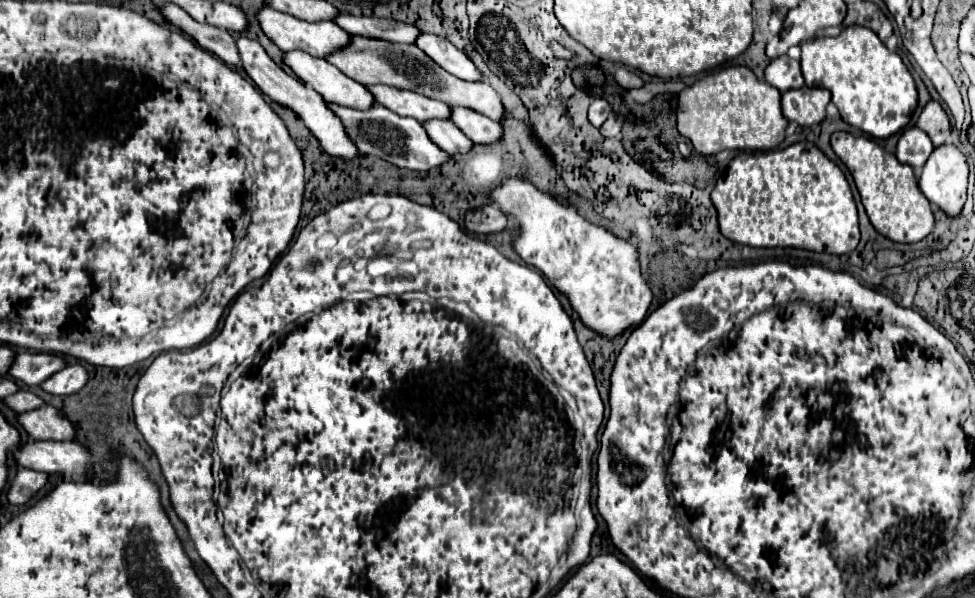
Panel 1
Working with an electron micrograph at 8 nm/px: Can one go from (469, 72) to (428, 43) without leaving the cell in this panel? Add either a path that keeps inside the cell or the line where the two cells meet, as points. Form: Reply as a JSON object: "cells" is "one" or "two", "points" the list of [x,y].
{"cells":"one","points":[[446,64]]}

